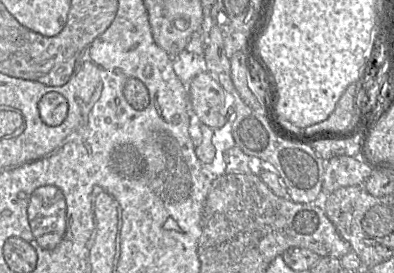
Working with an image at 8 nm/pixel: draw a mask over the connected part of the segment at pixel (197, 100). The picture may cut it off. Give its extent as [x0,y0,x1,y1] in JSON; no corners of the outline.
[188,70,227,129]

